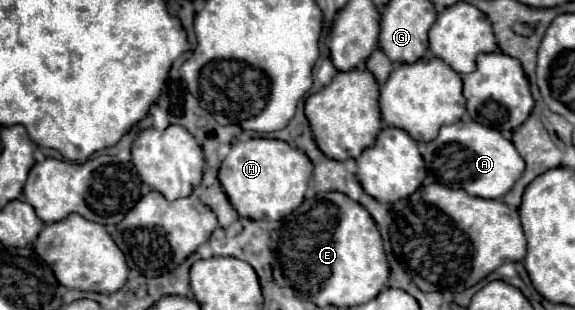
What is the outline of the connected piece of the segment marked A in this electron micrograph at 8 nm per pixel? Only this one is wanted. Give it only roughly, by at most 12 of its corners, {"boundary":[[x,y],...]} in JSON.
{"boundary":[[445,125],[421,143],[427,183],[501,199],[525,161],[499,131]]}

